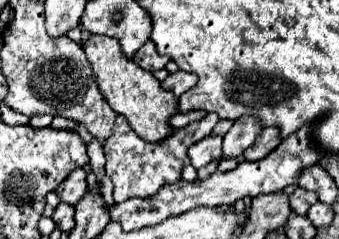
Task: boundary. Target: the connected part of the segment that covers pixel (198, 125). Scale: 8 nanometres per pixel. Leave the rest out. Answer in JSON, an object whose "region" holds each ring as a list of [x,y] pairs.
{"region":[[[208,113],[202,121],[190,123],[184,129],[176,129],[170,137],[166,137],[160,143],[146,143],[142,141],[128,125],[126,117],[118,115],[114,123],[112,137],[104,143],[104,155],[106,155],[105,171],[114,184],[113,199],[115,203],[121,203],[130,197],[150,197],[154,195],[162,185],[176,183],[182,179],[182,169],[190,165],[188,159],[188,147],[204,139],[212,133],[214,125],[218,123],[216,113]]]}

